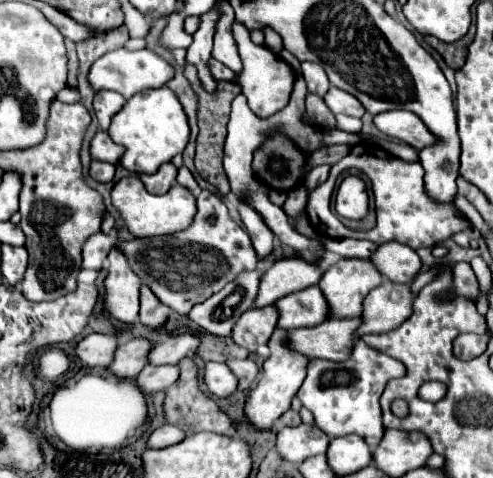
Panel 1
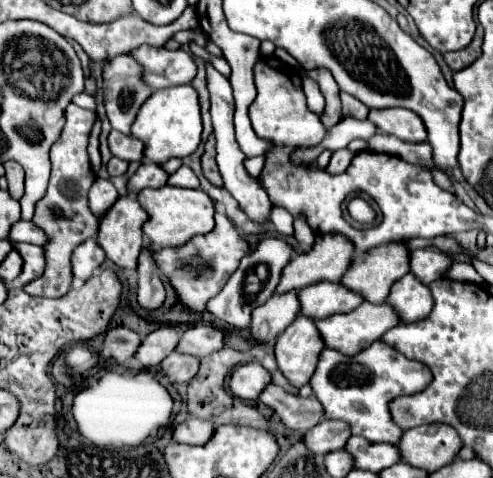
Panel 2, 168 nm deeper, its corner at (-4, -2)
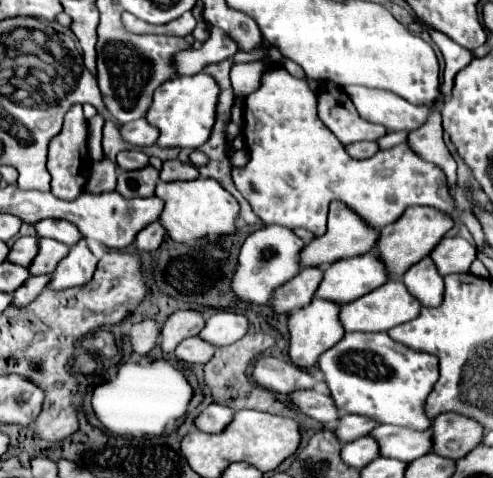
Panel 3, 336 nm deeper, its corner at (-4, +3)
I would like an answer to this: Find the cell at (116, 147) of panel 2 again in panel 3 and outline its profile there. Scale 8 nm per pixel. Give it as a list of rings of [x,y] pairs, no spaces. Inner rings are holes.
[[[144,118],[128,122],[120,128],[120,134],[124,140],[128,140],[134,146],[152,146],[156,144],[156,138],[160,136],[152,124],[148,124]]]

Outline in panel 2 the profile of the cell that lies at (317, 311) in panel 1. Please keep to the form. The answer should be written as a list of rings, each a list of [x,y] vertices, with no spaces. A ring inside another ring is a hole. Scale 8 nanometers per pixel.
[[[316,283],[298,291],[300,315],[312,319],[326,319],[336,313],[350,313],[362,303],[362,297],[348,291],[340,283]]]

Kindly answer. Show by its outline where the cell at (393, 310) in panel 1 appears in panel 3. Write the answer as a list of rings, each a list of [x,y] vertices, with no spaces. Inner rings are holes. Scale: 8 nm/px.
[[[432,258],[412,264],[402,276],[408,292],[416,296],[422,306],[440,306],[444,298],[444,278],[438,274]]]

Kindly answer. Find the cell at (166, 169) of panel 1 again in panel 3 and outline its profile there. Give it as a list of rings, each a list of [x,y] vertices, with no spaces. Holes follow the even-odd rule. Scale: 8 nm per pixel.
[[[146,166],[140,170],[130,170],[130,172],[120,172],[118,182],[116,182],[116,192],[122,194],[124,198],[146,198],[152,196],[156,190],[156,184],[160,180],[160,172],[154,166]]]

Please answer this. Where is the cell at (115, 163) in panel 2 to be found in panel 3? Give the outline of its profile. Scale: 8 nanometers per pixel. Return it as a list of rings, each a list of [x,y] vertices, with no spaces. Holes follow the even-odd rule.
[[[124,150],[116,156],[116,164],[122,170],[138,170],[140,166],[148,166],[148,156],[142,150]]]

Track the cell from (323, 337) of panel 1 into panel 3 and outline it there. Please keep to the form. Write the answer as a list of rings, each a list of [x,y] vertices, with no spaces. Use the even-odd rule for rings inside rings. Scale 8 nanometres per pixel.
[[[388,280],[384,286],[376,288],[374,292],[354,300],[354,302],[348,302],[342,312],[340,312],[340,322],[344,326],[346,332],[352,332],[352,330],[360,330],[360,332],[386,332],[398,324],[404,324],[412,318],[416,318],[420,314],[418,310],[418,302],[416,298],[412,298],[412,294],[408,294],[406,286],[402,280]]]

